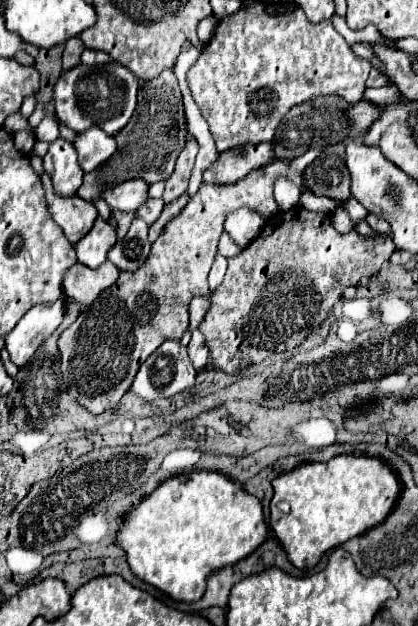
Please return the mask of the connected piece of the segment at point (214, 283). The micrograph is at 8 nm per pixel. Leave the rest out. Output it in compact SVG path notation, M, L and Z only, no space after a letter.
M216 256L214 266L212 266L212 270L210 270L210 276L208 276L210 290L216 290L216 288L222 284L224 274L226 274L226 258L224 258L224 256Z

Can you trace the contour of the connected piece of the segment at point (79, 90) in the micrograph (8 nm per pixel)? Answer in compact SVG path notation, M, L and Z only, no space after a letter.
M108 62L102 66L78 64L58 78L54 86L54 110L58 118L74 132L88 130L90 126L100 126L106 134L114 136L128 124L136 108L138 82L138 76L134 76L118 62Z

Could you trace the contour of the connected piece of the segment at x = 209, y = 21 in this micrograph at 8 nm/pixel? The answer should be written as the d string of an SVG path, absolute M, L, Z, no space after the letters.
M208 16L208 18L204 18L204 20L200 22L200 26L198 26L198 40L206 44L206 42L212 38L216 24L218 24L218 18L216 18L216 16Z

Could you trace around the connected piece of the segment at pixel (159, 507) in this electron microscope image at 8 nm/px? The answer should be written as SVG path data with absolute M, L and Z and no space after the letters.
M192 470L160 482L154 492L134 504L122 518L122 524L114 534L114 542L126 552L128 566L136 578L156 586L176 602L196 602L204 596L206 578L212 572L236 564L252 554L266 540L266 534L268 528L264 524L262 504L256 496L250 496L240 484L220 472Z

